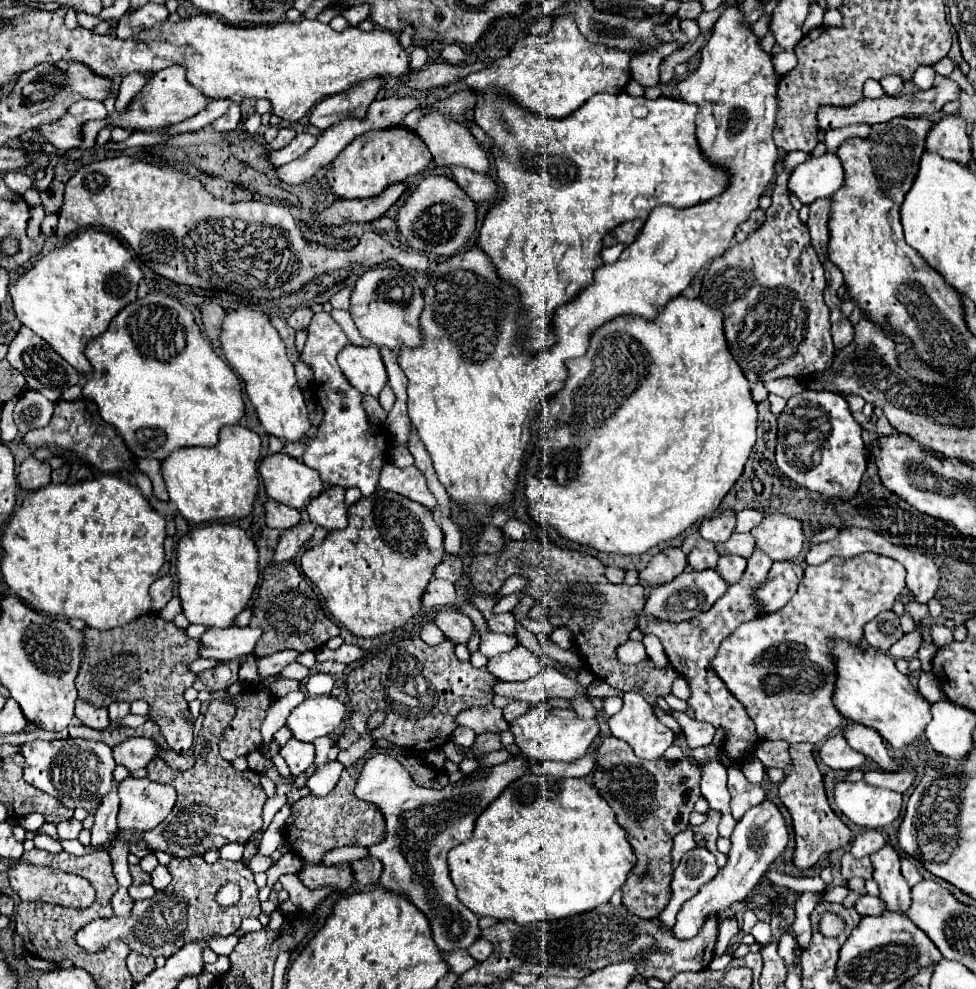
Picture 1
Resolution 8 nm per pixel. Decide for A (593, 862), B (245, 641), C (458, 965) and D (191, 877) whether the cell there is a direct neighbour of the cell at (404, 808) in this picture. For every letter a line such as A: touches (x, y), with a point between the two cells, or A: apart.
A: touches (471, 837)
B: apart
C: touches (455, 950)
D: apart

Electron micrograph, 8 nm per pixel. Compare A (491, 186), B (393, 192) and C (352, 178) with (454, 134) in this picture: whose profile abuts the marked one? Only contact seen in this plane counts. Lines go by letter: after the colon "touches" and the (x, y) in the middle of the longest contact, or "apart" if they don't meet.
A: touches (469, 169)
B: apart
C: touches (425, 145)

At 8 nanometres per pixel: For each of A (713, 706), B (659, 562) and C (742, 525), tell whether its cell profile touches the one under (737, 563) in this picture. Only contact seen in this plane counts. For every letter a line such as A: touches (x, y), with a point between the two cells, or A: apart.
A: touches (741, 575)
B: apart
C: apart

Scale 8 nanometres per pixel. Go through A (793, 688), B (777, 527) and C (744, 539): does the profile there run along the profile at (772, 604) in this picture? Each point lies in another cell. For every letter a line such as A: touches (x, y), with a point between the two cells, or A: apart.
A: touches (789, 599)
B: touches (783, 559)
C: apart

